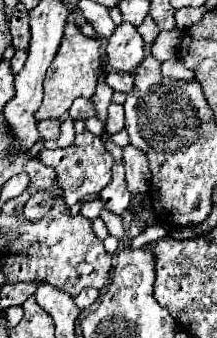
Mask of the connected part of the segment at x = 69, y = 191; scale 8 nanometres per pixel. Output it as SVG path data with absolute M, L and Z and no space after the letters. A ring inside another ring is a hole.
M82 132L82 134L76 134L74 142L66 148L54 148L54 150L40 150L38 158L48 166L52 164L54 172L56 172L56 180L50 188L46 190L38 190L36 194L32 194L24 206L24 218L36 222L40 220L54 204L58 198L64 200L66 208L74 206L76 202L80 202L86 194L98 194L108 182L110 182L110 168L114 164L114 158L110 156L110 152L104 148L102 144L102 138L100 136L94 136L92 132Z

